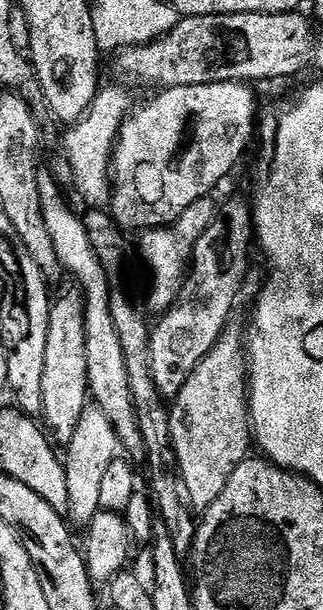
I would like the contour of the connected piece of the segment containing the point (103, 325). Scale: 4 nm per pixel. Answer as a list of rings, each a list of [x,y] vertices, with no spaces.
[[[45,169],[38,170],[39,175],[39,201],[43,205],[43,221],[47,221],[47,233],[51,233],[51,242],[55,244],[55,253],[61,262],[61,270],[66,276],[73,275],[73,279],[79,286],[85,290],[83,294],[83,306],[85,309],[85,344],[87,345],[87,377],[89,378],[89,394],[92,402],[100,407],[103,413],[111,421],[111,425],[117,434],[117,441],[122,452],[128,455],[128,458],[135,463],[144,462],[145,442],[143,433],[139,433],[139,421],[137,420],[137,410],[131,397],[131,385],[127,377],[127,360],[123,357],[123,345],[119,345],[119,333],[115,333],[115,320],[111,318],[111,305],[109,297],[111,294],[111,280],[91,241],[87,237],[85,220],[79,214],[73,215],[71,208],[65,204],[65,199],[61,196],[61,191],[57,188],[57,183],[53,180],[51,172]]]

